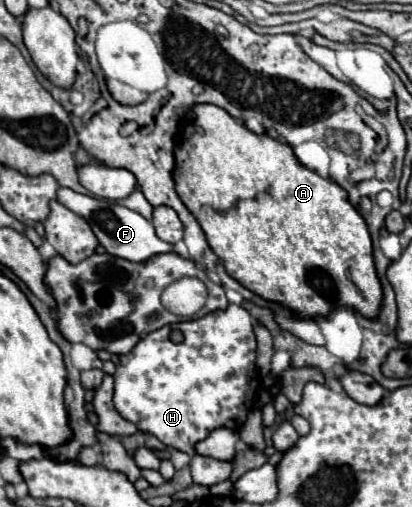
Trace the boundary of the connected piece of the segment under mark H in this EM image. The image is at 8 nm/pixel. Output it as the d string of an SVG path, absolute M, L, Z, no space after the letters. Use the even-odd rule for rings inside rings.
M229 305L225 311L213 311L213 313L207 313L205 317L201 319L195 319L195 321L185 321L185 323L175 323L175 325L165 325L153 333L149 333L147 337L143 337L127 355L121 355L119 359L119 365L117 365L117 371L115 371L115 397L113 397L113 403L115 403L115 409L131 423L137 425L139 431L145 431L145 433L151 433L155 435L159 441L163 441L165 445L169 447L175 447L187 455L193 455L195 453L195 443L203 441L213 429L217 427L227 427L227 429L239 429L243 425L243 421L247 419L247 413L253 405L253 399L255 395L259 393L261 389L261 375L259 371L255 371L255 333L253 333L253 319L251 315L241 307L241 305ZM171 333L177 333L179 339L173 343L171 341Z

